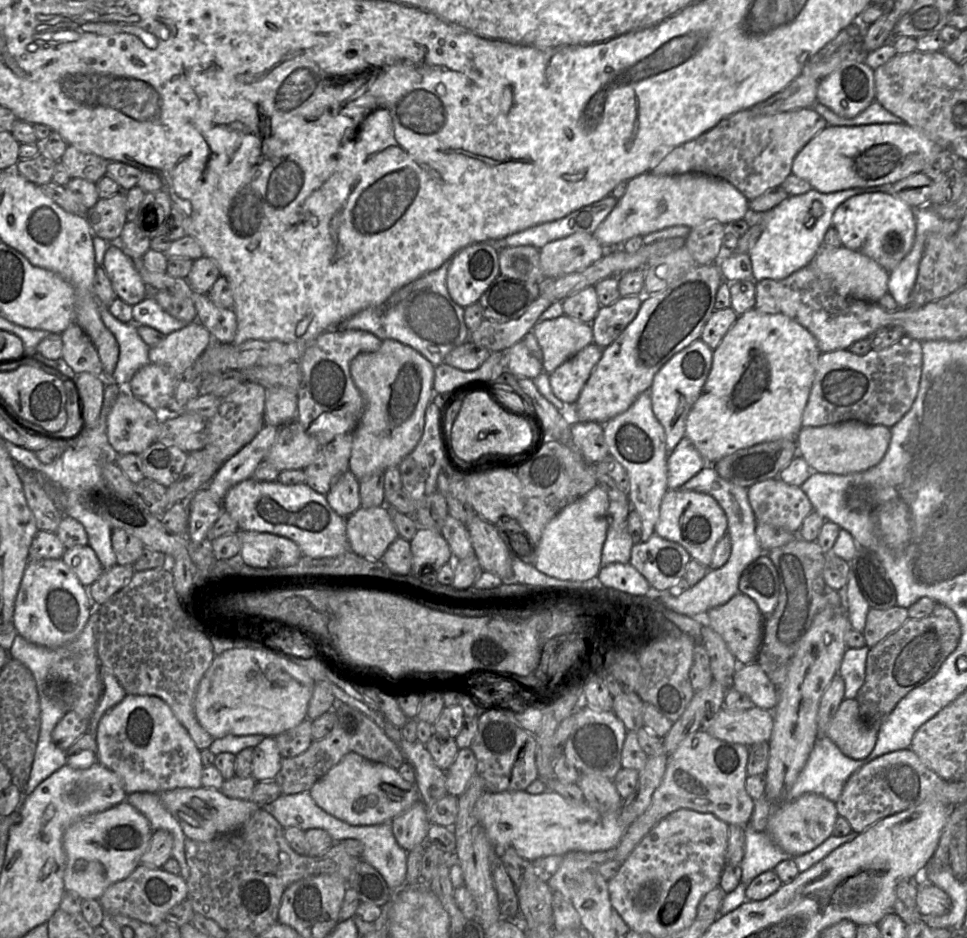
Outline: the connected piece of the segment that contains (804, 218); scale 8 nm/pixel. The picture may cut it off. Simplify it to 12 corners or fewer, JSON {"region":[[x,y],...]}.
{"region":[[891,185],[813,188],[771,210],[748,252],[752,280],[782,280],[814,258],[835,209]]}

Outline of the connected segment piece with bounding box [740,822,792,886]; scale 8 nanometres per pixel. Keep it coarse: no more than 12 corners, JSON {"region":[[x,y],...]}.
{"region":[[744,829],[740,881],[759,874],[792,857],[766,831]]}

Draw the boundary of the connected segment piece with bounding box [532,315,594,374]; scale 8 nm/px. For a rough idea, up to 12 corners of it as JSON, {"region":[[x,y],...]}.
{"region":[[567,315],[532,331],[548,374],[594,341],[591,324]]}

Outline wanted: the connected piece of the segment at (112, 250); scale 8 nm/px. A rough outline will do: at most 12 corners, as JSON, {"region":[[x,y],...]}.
{"region":[[109,243],[103,268],[119,298],[134,306],[147,286],[131,257]]}

